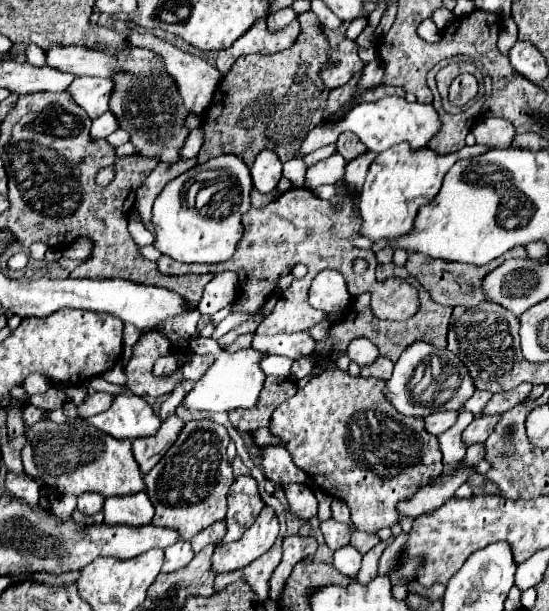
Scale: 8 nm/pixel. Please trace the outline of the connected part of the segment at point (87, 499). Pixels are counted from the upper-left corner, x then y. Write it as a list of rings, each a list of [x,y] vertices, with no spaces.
[[[88,491],[88,493],[82,493],[78,497],[78,509],[84,513],[84,515],[94,515],[98,511],[102,511],[102,505],[104,505],[104,497],[100,493],[94,493],[94,491]]]

